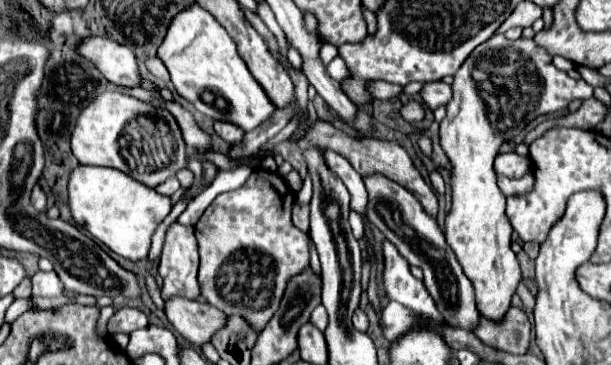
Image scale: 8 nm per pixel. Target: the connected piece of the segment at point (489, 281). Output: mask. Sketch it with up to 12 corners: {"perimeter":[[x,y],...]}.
{"perimeter":[[494,35],[454,75],[444,235],[500,321],[522,273],[500,145],[590,99],[532,39]]}

